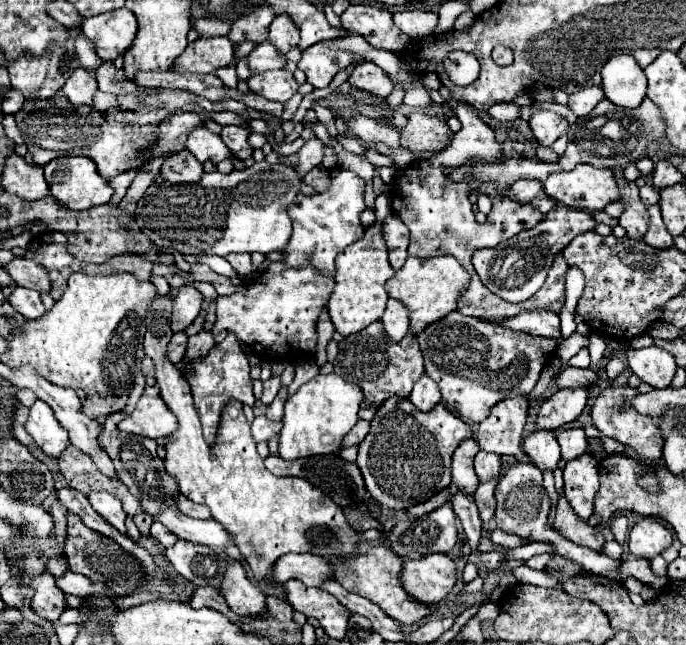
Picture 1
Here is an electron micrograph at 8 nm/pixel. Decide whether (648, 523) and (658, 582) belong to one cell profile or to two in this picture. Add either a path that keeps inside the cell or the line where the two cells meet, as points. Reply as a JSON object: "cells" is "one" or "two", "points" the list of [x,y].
{"cells":"two","points":[[634,557],[646,558],[650,561]]}

